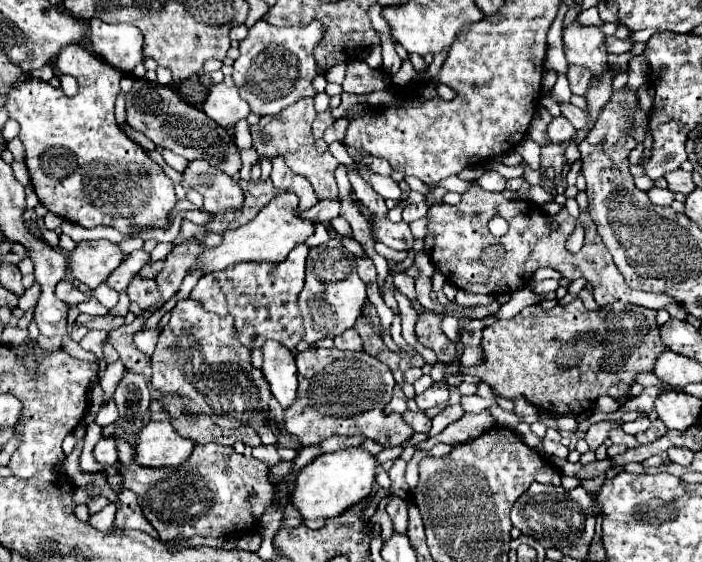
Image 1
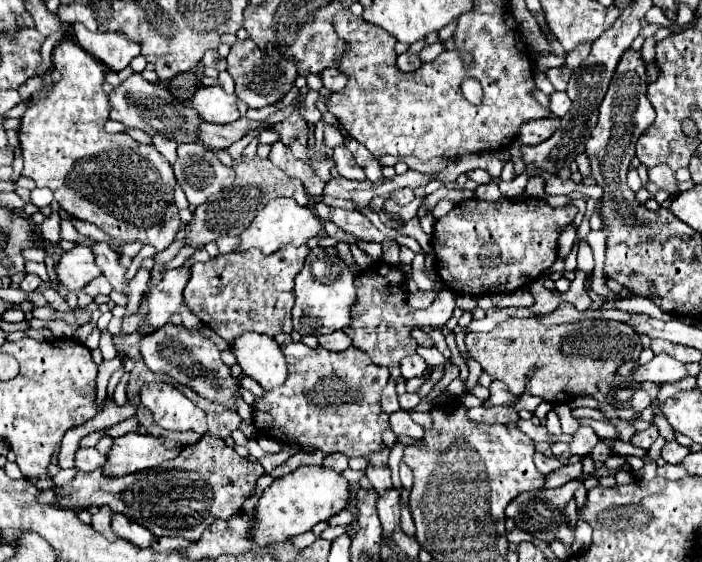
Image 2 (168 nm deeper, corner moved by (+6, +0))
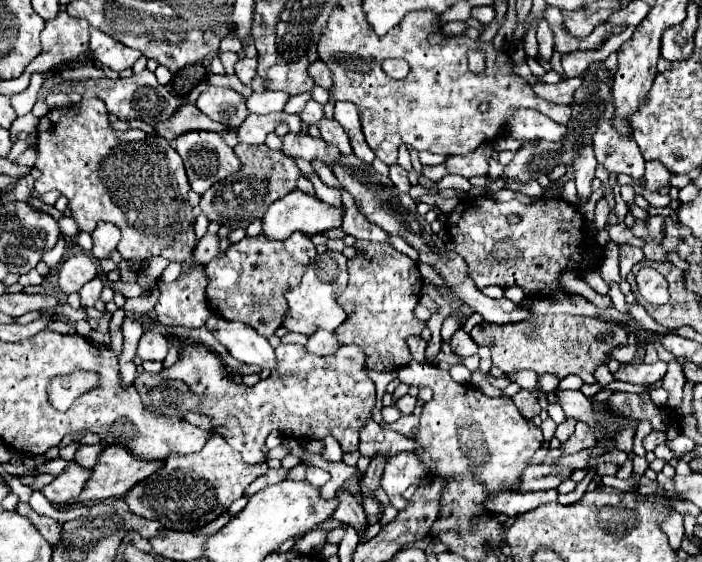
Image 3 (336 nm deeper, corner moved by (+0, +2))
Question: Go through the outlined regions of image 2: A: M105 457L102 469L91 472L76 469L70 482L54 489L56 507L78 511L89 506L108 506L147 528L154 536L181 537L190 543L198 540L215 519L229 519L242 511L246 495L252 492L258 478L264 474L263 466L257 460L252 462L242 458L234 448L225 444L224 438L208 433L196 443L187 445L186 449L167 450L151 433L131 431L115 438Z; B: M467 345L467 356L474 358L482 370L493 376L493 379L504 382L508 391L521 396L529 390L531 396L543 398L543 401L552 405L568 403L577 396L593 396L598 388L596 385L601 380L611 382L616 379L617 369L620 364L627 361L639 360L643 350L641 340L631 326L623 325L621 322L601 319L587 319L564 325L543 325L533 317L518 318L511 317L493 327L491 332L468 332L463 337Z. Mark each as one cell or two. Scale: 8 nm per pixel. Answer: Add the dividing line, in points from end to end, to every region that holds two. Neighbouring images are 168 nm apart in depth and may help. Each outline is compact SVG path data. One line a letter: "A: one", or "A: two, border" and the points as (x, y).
A: two, border (180, 449), (178, 454), (160, 465), (119, 477), (107, 477), (101, 472), (102, 469)
B: one

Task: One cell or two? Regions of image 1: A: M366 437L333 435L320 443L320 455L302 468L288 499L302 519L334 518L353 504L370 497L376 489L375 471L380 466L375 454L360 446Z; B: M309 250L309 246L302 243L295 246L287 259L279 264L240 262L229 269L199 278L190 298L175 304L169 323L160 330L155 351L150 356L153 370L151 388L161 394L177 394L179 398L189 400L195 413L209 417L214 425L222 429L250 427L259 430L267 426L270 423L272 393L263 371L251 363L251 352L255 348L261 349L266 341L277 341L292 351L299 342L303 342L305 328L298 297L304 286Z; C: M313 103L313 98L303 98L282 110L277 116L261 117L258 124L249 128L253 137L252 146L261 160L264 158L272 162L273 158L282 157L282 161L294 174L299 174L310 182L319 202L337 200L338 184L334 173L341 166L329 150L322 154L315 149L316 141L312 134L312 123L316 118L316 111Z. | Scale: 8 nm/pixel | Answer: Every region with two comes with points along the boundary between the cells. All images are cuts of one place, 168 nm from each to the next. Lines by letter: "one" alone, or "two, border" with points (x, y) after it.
A: two, border (359, 445), (340, 448), (321, 453)
B: two, border (190, 297), (216, 313), (229, 313), (233, 317), (239, 340), (251, 349)
C: one

